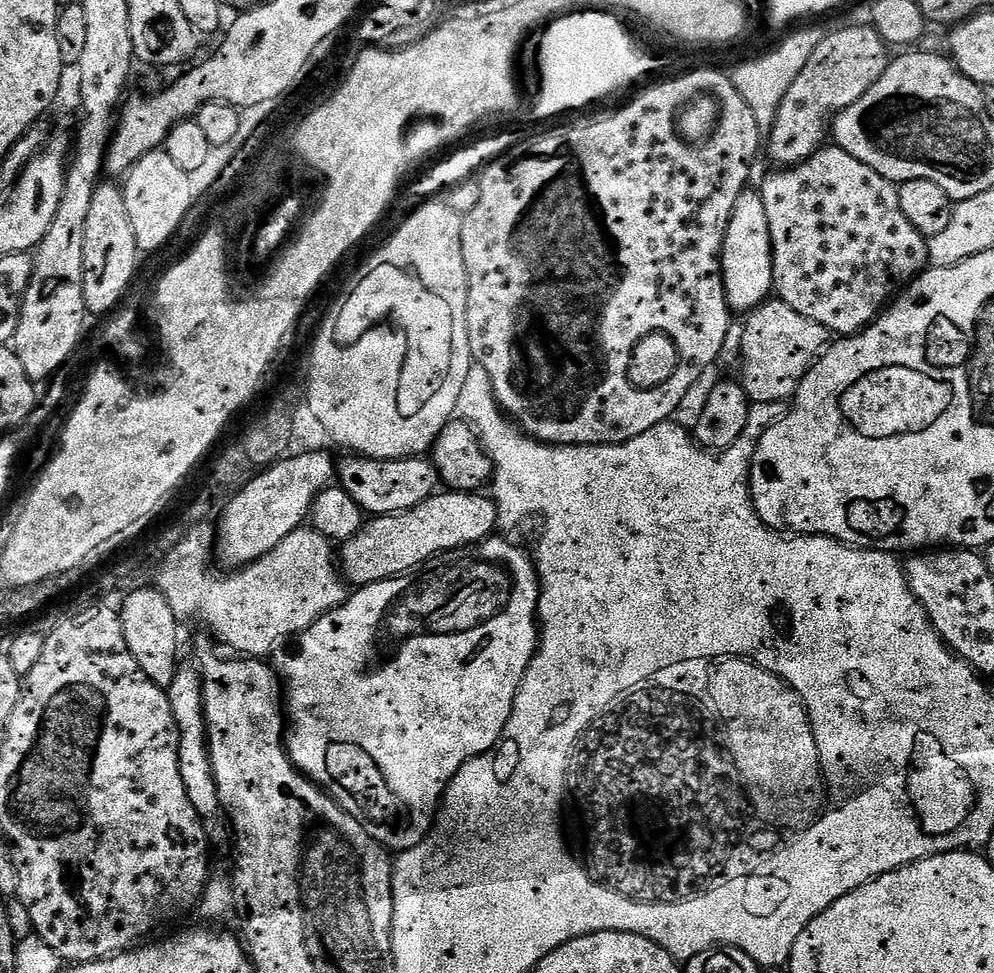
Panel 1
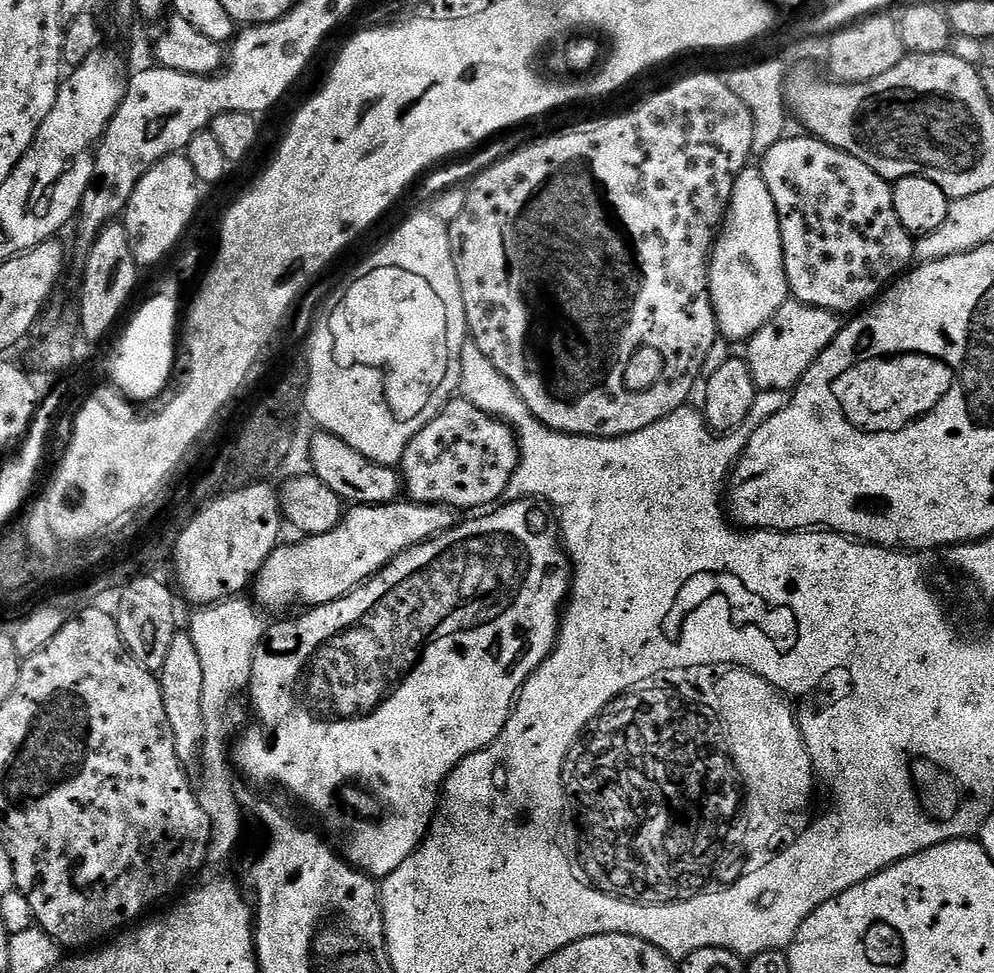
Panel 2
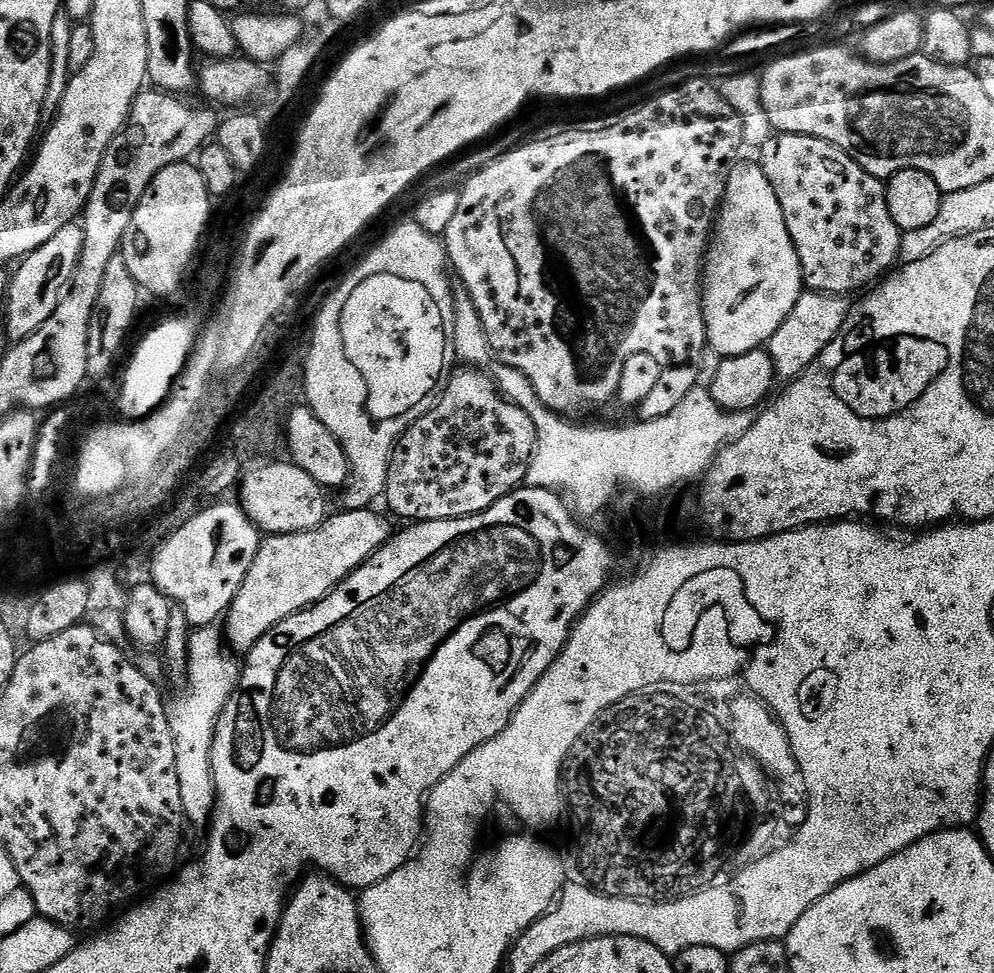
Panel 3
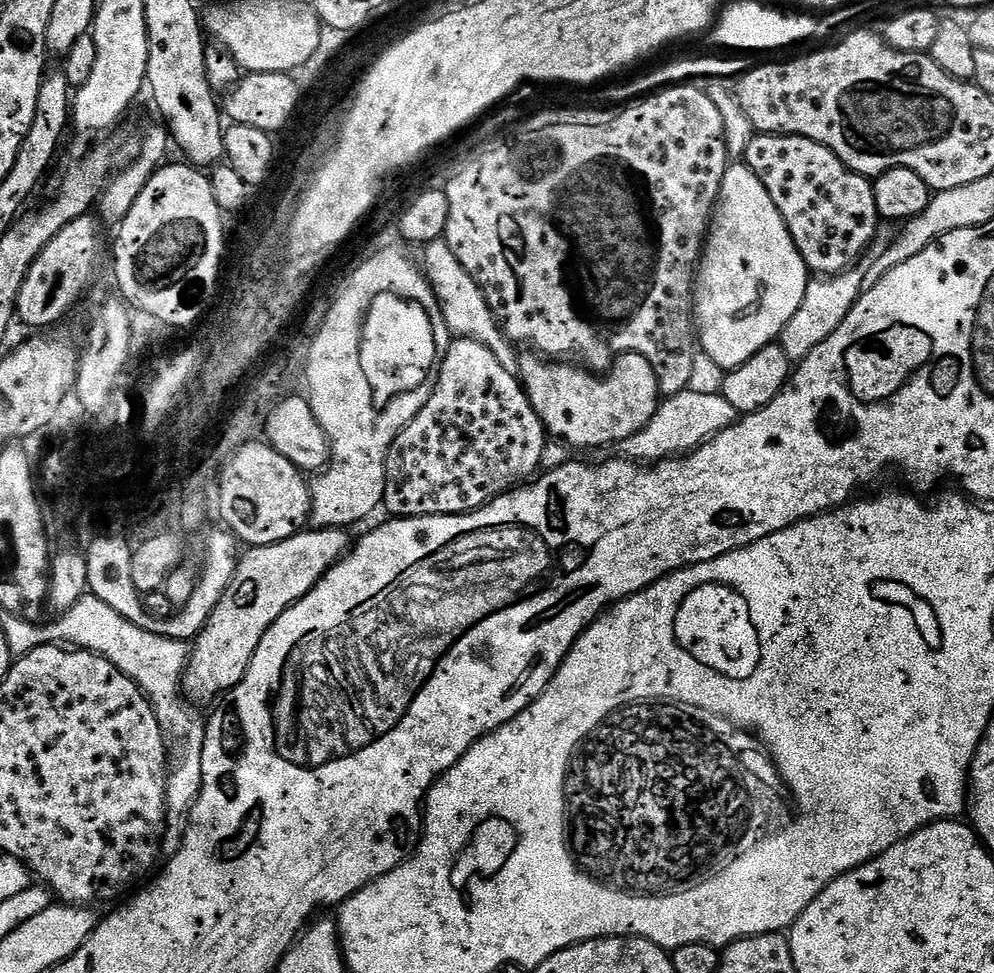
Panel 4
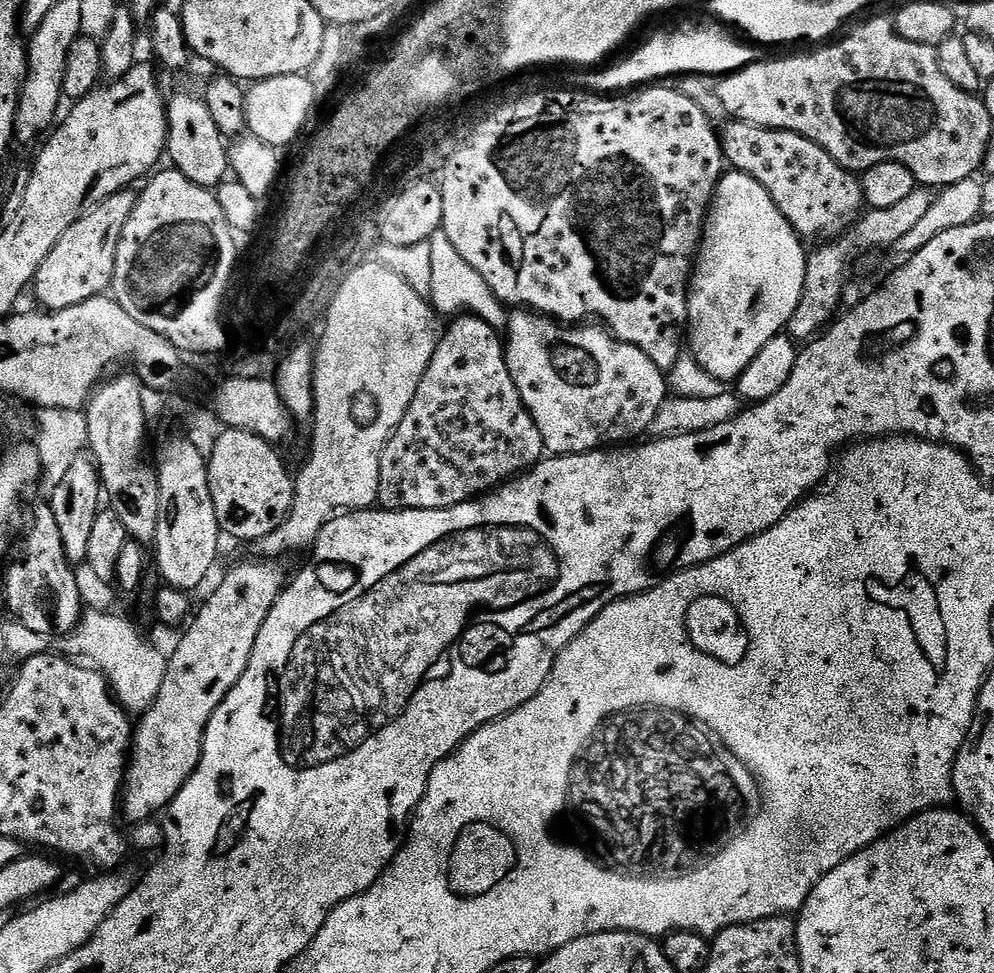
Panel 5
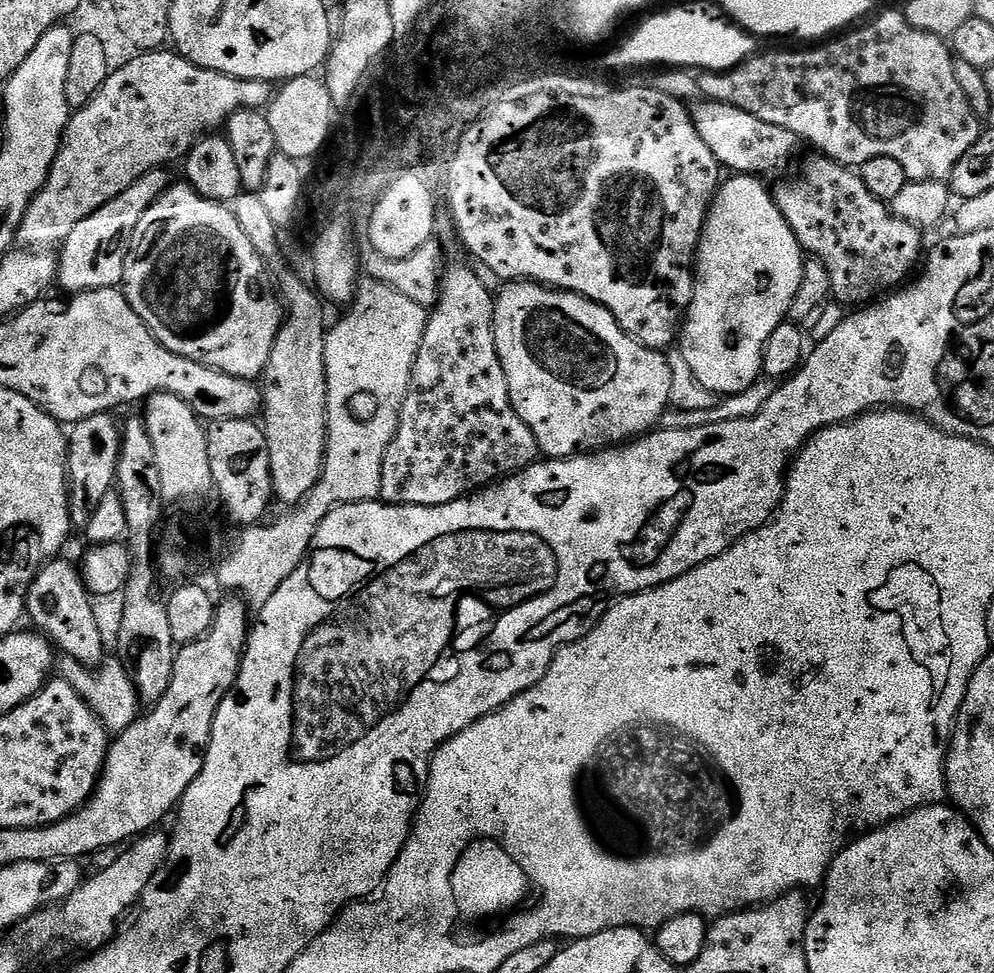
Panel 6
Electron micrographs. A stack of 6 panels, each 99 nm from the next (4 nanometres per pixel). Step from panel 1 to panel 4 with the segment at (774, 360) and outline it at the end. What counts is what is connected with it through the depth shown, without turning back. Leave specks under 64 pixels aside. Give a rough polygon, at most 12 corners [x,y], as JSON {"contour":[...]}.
{"contour":[[864,268],[809,279],[778,337],[789,361],[822,346],[862,292]]}

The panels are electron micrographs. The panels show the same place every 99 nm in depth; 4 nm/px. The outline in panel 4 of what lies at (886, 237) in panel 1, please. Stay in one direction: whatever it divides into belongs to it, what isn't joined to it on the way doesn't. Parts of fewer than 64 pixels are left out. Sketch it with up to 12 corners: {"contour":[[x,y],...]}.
{"contour":[[801,136],[744,152],[809,273],[876,243],[872,180]]}

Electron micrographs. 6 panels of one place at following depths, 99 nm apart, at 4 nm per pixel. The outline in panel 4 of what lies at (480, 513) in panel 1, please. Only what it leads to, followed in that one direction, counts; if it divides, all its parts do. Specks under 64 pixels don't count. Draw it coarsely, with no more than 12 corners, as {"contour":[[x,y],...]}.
{"contour":[[305,530],[249,547],[182,681],[189,701],[239,686],[266,630],[350,547]]}

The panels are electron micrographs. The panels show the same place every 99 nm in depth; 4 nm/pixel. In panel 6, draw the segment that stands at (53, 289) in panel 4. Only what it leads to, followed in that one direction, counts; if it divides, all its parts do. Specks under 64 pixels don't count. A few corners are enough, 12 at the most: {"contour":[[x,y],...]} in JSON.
{"contour":[[142,174],[58,252],[65,293],[121,287],[122,245],[170,187]]}

